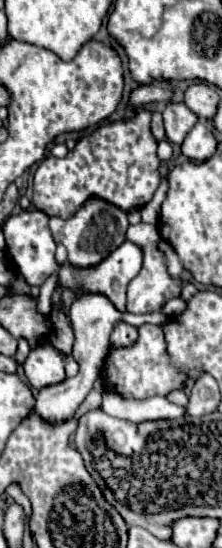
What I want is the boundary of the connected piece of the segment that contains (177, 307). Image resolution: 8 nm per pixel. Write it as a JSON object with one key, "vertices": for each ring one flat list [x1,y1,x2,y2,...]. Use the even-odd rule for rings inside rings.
{"vertices":[[172,299,172,301,168,301,166,305,164,305,164,315,170,315,170,317,176,317,176,315,180,315,182,311,186,309,186,301,184,299]]}

